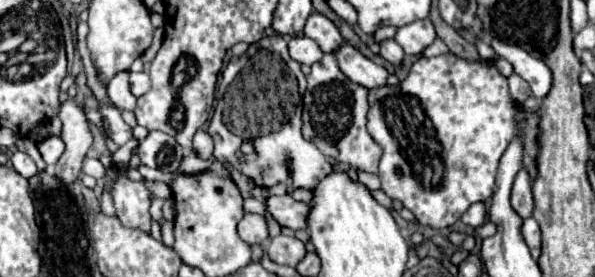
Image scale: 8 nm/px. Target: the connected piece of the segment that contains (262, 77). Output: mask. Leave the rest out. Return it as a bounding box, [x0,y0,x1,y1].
[180,35,332,189]

